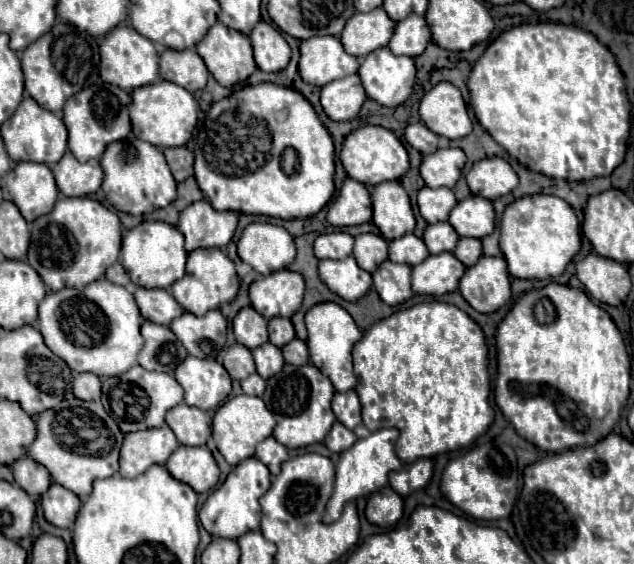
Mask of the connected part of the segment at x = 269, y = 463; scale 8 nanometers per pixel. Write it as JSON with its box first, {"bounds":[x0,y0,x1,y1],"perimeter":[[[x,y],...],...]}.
{"bounds":[256,437,288,475],"perimeter":[[[266,437],[264,441],[260,441],[256,445],[256,457],[268,467],[268,471],[272,475],[278,475],[280,463],[288,459],[288,449],[284,445],[280,445],[274,437]]]}

